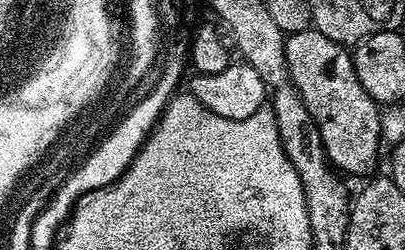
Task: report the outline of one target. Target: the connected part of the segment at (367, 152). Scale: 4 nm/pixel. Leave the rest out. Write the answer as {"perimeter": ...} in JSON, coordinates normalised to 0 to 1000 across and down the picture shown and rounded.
{"perimeter":[[[763,104],[719,132],[704,156],[701,212],[714,324],[780,492],[810,652],[842,692],[906,708],[906,688],[926,664],[938,624],[943,432],[923,392],[914,392],[914,376],[904,376],[894,328],[884,328],[869,208],[852,180],[805,152],[805,136]]]}

